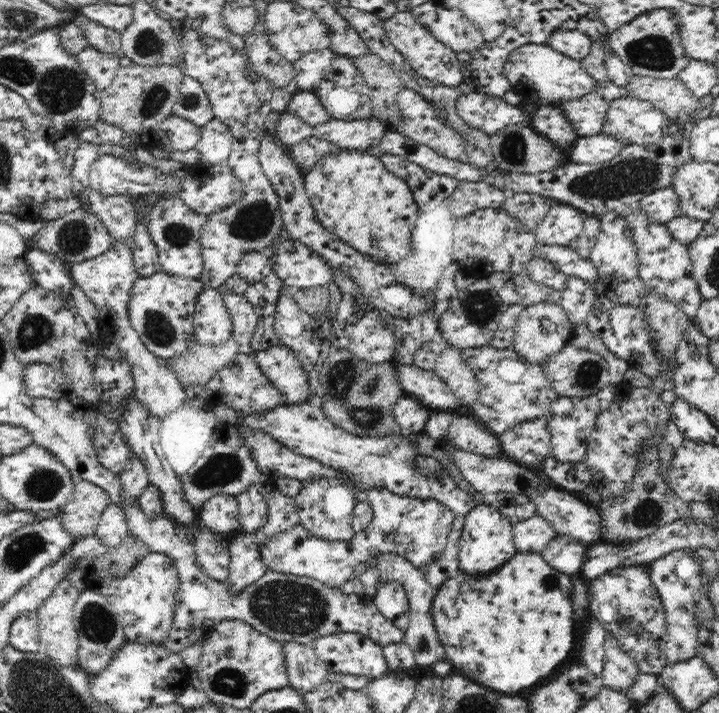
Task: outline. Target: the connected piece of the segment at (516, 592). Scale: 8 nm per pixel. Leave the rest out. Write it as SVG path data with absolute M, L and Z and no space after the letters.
M517 551L510 560L506 561L504 566L490 572L488 576L471 576L466 572L460 570L456 576L444 580L444 584L437 588L436 598L432 602L432 619L434 627L436 627L436 637L443 647L445 657L453 666L453 671L462 674L464 677L469 678L475 683L479 683L488 689L492 689L499 694L522 694L522 690L528 690L536 684L540 684L540 680L546 680L548 676L552 676L552 672L556 672L556 668L560 668L564 662L562 660L568 660L570 654L574 652L576 648L576 622L574 622L574 614L572 614L572 604L570 604L570 588L572 584L582 584L578 582L579 577L566 575L560 570L556 570L550 565L546 564L544 557L540 553L533 553L528 551Z

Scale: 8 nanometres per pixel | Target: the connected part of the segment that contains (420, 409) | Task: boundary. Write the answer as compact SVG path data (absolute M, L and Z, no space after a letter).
M406 395L394 405L393 415L399 428L401 428L401 432L405 436L409 436L422 432L432 411L427 405Z

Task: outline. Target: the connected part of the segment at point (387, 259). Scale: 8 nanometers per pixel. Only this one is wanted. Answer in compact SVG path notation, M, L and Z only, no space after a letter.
M354 149L326 154L303 173L303 181L315 217L326 231L342 236L342 241L377 263L392 265L409 257L410 228L419 206L408 184L391 174L378 157Z

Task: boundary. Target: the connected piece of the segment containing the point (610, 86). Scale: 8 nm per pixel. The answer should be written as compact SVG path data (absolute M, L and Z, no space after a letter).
M607 79L598 82L591 94L570 98L561 108L576 135L588 137L602 133L610 104L628 95L626 87L618 87Z

